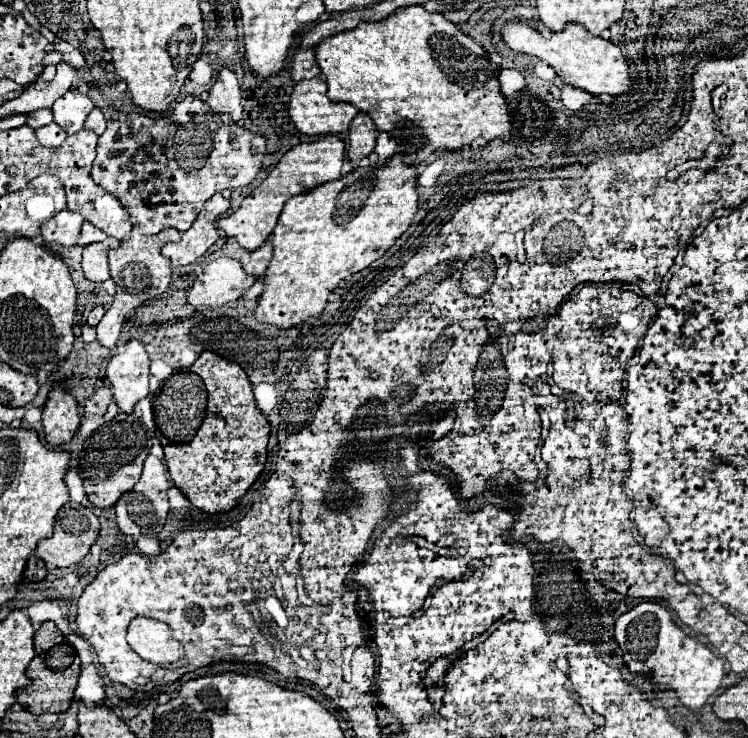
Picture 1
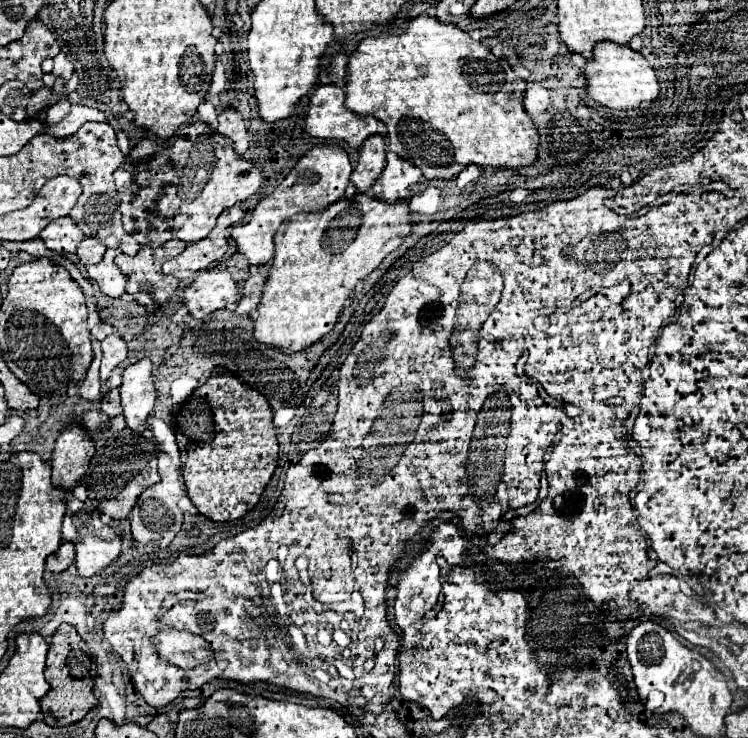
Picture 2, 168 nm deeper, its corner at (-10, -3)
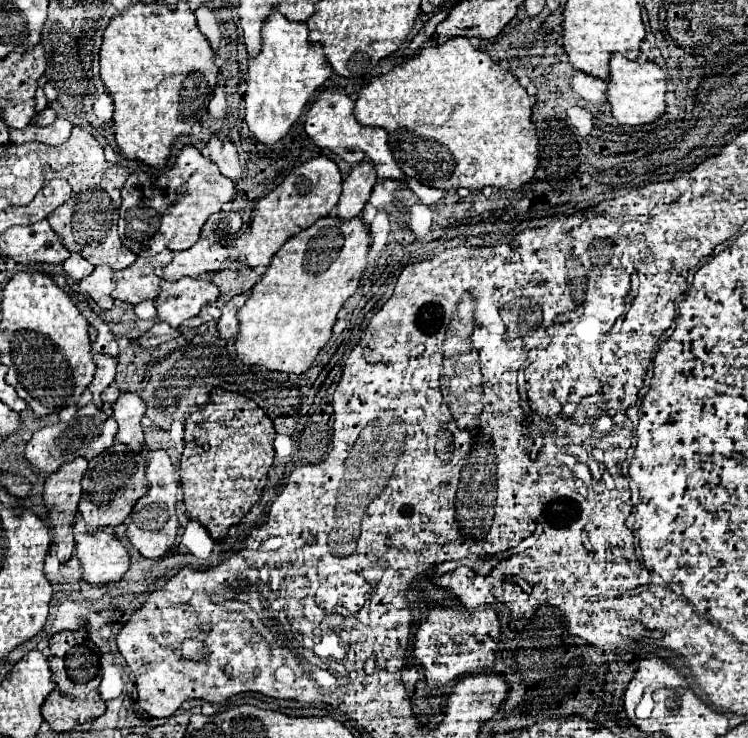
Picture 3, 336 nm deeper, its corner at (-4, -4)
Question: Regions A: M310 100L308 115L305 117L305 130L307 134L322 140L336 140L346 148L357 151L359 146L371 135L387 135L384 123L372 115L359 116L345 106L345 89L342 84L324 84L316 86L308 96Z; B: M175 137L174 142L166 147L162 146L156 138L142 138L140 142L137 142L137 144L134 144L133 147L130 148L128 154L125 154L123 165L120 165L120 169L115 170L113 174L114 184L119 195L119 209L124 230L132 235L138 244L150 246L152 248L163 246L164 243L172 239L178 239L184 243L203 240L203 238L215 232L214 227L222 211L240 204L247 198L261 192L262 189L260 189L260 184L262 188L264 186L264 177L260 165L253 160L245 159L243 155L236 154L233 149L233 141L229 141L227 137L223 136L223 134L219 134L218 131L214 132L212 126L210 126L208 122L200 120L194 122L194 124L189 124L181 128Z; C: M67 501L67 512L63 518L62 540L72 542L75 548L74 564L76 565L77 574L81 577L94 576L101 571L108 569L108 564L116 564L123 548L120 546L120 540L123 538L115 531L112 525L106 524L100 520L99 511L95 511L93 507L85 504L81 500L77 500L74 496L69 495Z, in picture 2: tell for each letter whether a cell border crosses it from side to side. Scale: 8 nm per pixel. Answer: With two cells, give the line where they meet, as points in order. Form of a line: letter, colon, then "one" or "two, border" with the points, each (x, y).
A: one
B: one
C: one

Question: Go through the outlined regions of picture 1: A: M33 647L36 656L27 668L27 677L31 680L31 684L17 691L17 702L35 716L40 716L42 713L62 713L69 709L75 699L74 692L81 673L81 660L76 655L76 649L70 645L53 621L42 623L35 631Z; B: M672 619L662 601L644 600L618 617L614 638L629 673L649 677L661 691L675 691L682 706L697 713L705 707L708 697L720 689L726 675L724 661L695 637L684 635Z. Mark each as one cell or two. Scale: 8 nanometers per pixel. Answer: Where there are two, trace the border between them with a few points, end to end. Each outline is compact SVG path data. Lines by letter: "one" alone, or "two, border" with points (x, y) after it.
A: one
B: one

